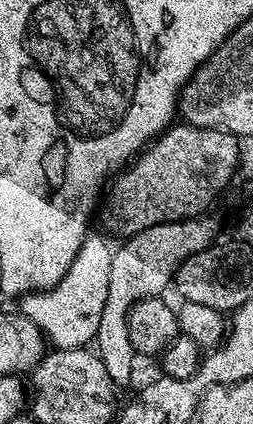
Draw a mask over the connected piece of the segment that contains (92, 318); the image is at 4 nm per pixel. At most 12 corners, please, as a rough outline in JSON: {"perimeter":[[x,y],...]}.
{"perimeter":[[96,232],[59,284],[20,299],[56,349],[96,339],[114,247]]}

